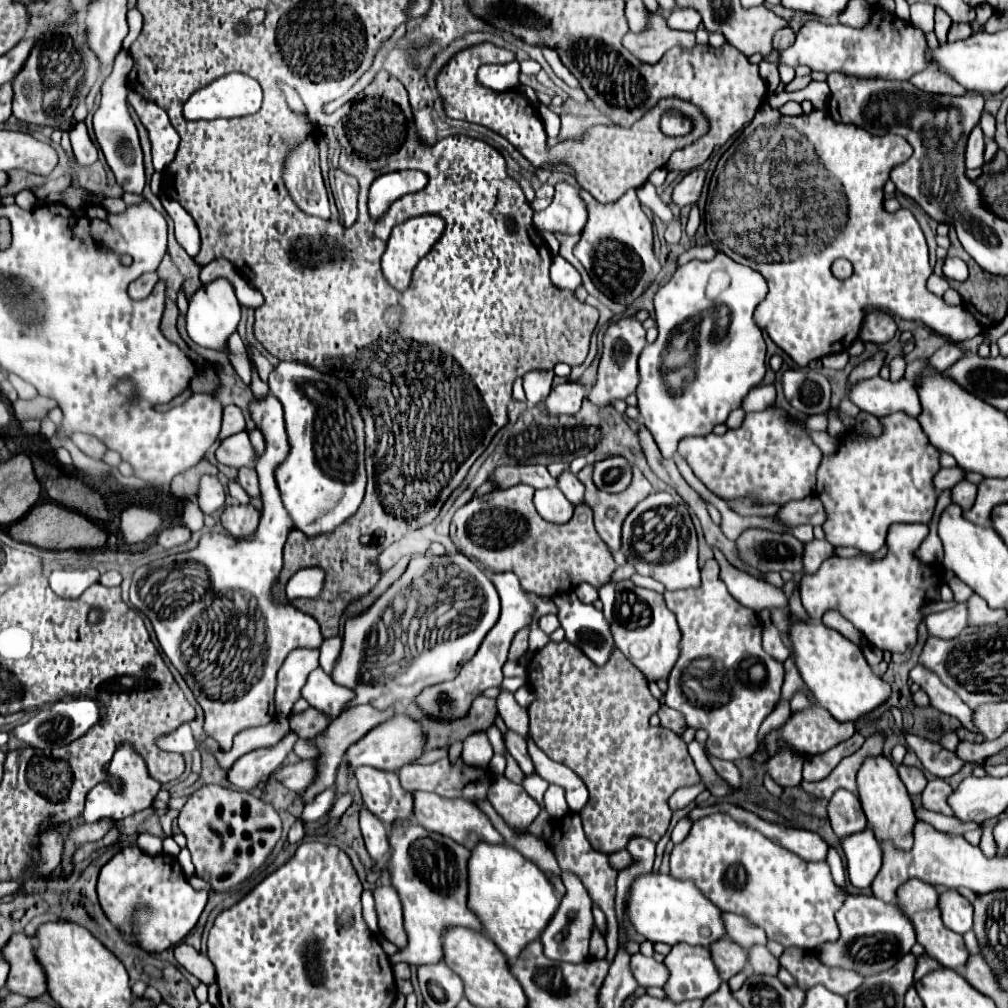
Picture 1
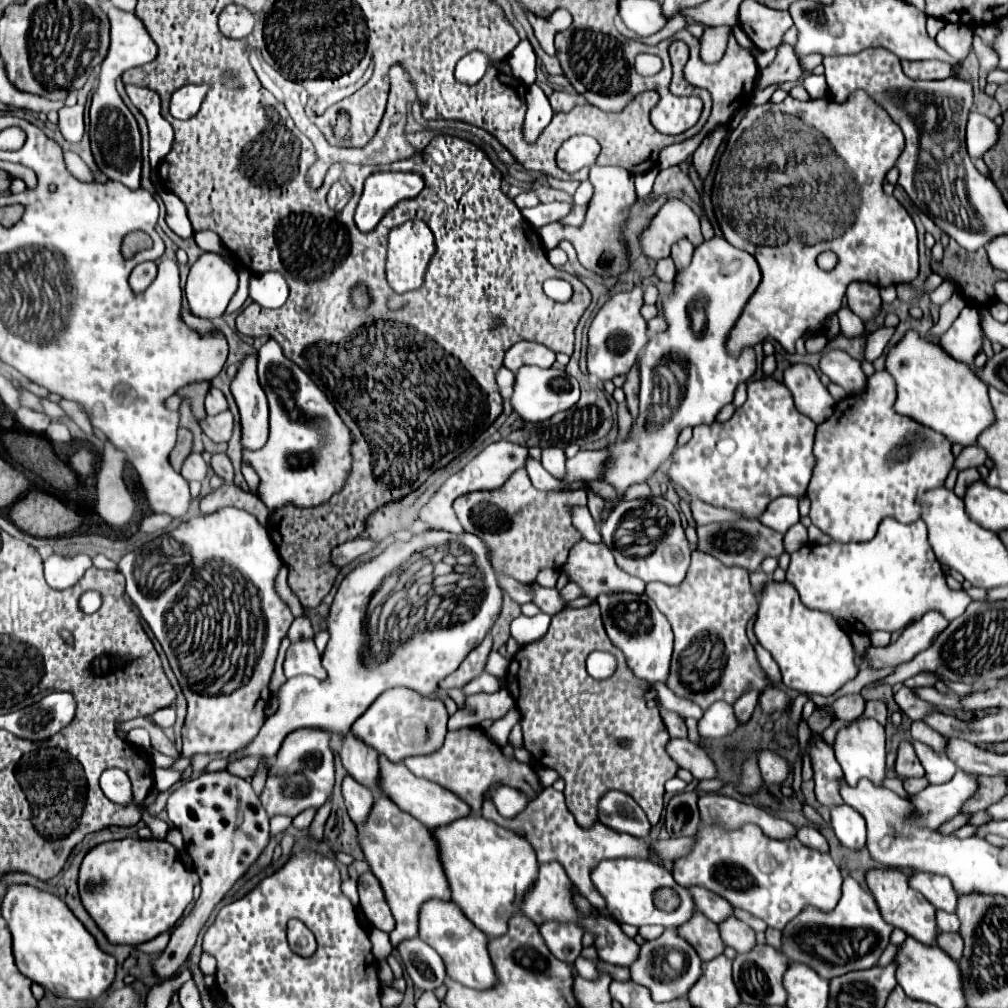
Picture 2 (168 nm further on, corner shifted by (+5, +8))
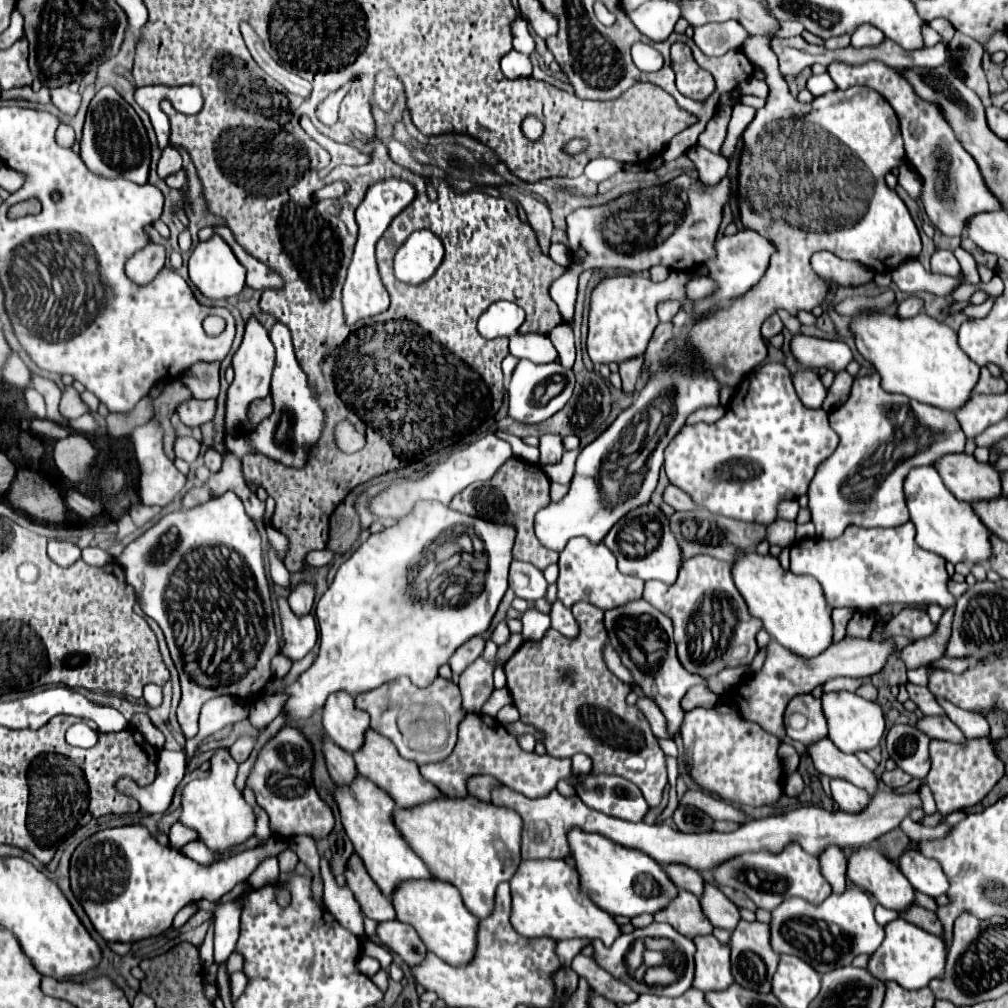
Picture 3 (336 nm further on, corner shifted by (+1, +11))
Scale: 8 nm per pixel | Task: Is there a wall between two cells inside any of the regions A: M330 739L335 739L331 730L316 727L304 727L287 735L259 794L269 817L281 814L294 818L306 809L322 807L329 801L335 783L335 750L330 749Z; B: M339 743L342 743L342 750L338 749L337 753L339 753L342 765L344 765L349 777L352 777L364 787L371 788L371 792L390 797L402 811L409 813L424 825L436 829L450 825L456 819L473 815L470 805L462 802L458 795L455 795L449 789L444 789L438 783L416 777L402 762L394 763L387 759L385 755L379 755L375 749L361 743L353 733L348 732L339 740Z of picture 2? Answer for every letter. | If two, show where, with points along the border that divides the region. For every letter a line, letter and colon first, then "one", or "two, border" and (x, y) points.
A: one
B: two, border (379, 755), (379, 774), (380, 792)

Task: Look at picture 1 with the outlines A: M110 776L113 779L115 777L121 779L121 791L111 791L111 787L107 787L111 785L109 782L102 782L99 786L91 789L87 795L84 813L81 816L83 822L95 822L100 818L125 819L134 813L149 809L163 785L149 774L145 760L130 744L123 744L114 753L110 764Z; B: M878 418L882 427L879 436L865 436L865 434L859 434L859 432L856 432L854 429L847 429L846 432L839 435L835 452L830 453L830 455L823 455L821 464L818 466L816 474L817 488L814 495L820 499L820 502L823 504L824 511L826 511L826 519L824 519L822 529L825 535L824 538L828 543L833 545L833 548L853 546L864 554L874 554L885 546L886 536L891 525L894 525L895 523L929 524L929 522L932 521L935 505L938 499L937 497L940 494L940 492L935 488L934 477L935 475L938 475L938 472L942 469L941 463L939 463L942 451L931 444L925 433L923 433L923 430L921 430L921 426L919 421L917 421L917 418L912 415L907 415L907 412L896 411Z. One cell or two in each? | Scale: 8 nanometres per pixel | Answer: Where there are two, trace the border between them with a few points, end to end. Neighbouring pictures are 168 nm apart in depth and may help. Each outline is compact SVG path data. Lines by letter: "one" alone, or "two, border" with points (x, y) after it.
A: one
B: one

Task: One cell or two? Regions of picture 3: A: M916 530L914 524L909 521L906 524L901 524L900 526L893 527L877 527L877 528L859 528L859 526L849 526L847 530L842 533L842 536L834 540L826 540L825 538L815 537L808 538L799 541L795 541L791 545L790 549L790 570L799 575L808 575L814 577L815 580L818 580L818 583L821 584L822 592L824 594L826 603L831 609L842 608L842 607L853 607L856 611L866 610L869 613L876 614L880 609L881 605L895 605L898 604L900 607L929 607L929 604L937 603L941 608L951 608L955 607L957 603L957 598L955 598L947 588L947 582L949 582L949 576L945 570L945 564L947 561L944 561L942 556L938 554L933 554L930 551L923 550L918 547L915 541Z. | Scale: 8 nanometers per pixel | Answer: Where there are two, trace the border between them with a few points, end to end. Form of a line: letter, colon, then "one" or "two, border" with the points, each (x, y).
A: one

